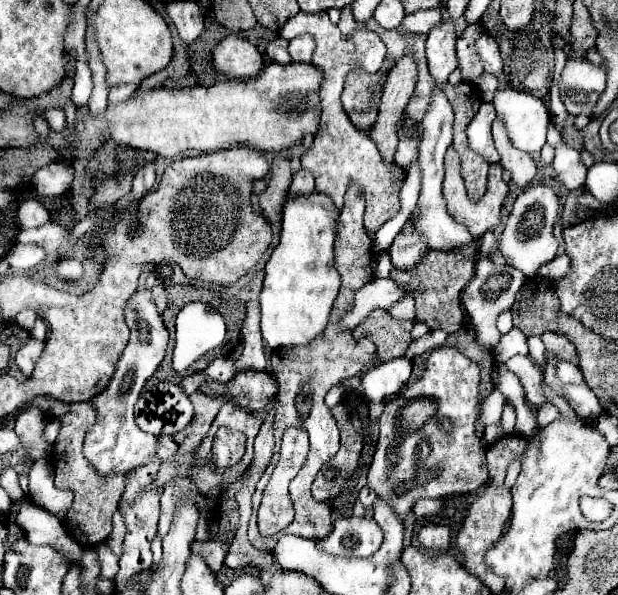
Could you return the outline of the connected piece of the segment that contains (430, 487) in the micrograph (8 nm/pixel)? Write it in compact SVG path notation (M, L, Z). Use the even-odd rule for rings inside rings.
M438 347L430 353L428 365L420 377L418 383L408 389L406 395L416 395L416 397L430 397L438 403L438 411L430 421L430 437L424 437L422 429L420 431L404 431L398 427L396 421L380 421L380 437L376 443L374 451L374 461L368 471L368 487L382 499L386 501L402 521L412 513L414 503L418 499L426 497L446 497L452 493L470 493L476 491L482 483L488 479L488 467L486 467L486 451L480 445L480 439L474 433L478 413L480 413L480 391L478 391L478 381L480 381L480 369L474 361L470 361L466 355L462 355L458 349L450 347Z

